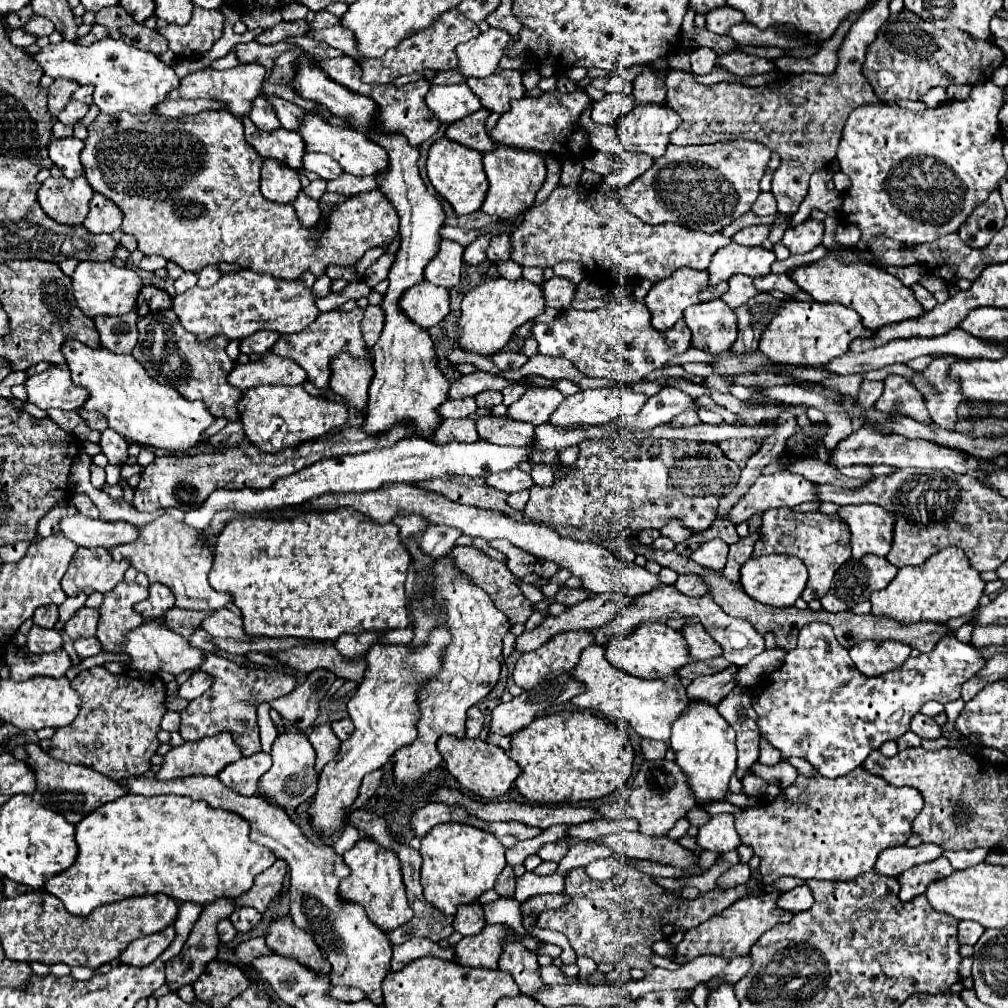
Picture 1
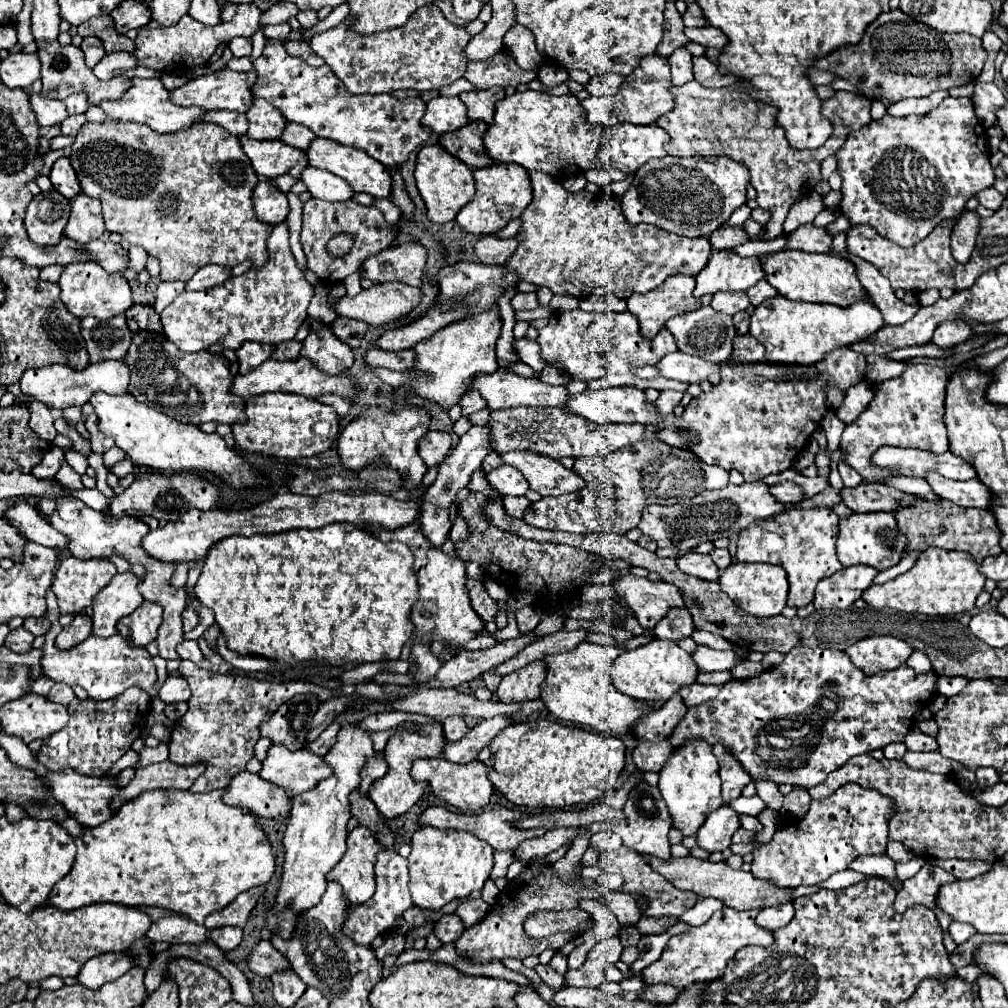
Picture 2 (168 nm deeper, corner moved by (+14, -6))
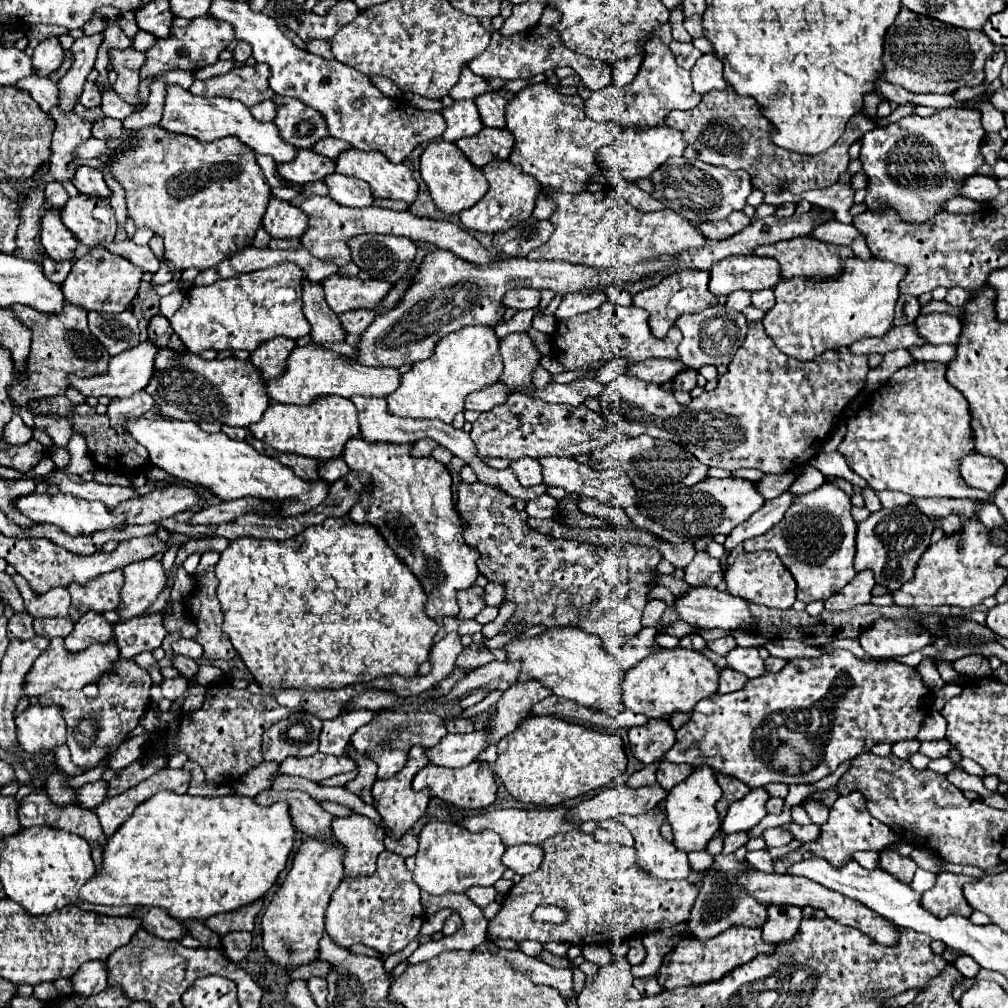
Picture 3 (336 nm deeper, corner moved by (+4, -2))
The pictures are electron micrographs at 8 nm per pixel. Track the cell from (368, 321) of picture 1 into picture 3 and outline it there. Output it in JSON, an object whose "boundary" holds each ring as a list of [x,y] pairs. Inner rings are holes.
{"boundary":[[[358,309],[358,311],[346,311],[340,315],[340,323],[344,327],[344,331],[348,333],[356,333],[360,335],[362,331],[366,331],[366,327],[372,323],[376,311],[374,309]]]}

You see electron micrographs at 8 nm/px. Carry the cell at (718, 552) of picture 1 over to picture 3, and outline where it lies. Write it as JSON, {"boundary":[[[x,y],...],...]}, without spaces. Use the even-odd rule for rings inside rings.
{"boundary":[[[696,551],[684,579],[690,587],[722,587],[724,573],[718,559],[712,559],[706,551]]]}

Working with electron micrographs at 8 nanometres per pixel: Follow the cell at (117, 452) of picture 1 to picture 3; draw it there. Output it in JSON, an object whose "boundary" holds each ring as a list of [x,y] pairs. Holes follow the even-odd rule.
{"boundary":[[[136,391],[134,395],[126,397],[126,399],[114,399],[108,405],[108,417],[114,429],[118,429],[118,423],[122,423],[120,419],[134,419],[140,417],[142,413],[150,411],[154,407],[154,399],[152,395],[148,395],[146,391]]]}

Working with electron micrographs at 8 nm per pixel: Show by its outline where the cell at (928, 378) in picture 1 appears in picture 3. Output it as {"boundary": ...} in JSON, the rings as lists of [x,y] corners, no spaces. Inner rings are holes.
{"boundary":[[[914,363],[898,369],[886,383],[872,391],[858,413],[848,421],[846,435],[838,445],[848,467],[868,481],[874,491],[902,491],[912,497],[970,497],[988,499],[982,491],[974,491],[960,477],[959,460],[974,452],[970,407],[962,393],[946,381],[944,363]]]}

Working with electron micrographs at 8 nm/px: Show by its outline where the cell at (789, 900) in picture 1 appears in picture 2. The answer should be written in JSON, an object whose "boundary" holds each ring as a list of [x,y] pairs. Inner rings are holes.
{"boundary":[[[788,901],[788,903],[780,903],[780,905],[760,909],[756,923],[764,929],[776,931],[776,929],[788,925],[792,921],[792,917],[794,917],[794,905],[792,905],[792,901]]]}

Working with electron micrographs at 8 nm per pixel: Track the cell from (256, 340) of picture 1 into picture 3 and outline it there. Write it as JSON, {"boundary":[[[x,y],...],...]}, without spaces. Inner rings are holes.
{"boundary":[[[272,339],[270,343],[264,343],[250,355],[250,361],[262,371],[264,379],[276,379],[284,373],[288,365],[288,357],[292,349],[296,347],[296,341],[292,339]]]}

